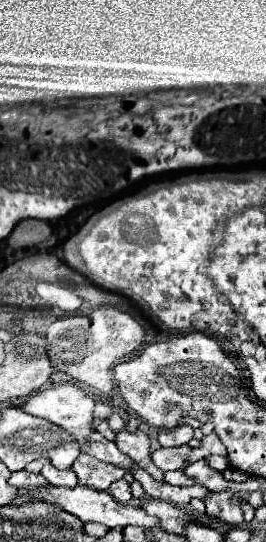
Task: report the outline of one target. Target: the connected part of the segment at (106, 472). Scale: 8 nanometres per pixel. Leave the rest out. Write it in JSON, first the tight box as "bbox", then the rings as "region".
{"bbox":[71,454,125,490],"region":[[[81,454],[71,468],[77,474],[81,486],[89,486],[95,490],[107,490],[109,484],[113,484],[115,480],[121,480],[125,476],[123,468],[101,462],[91,454]]]}

